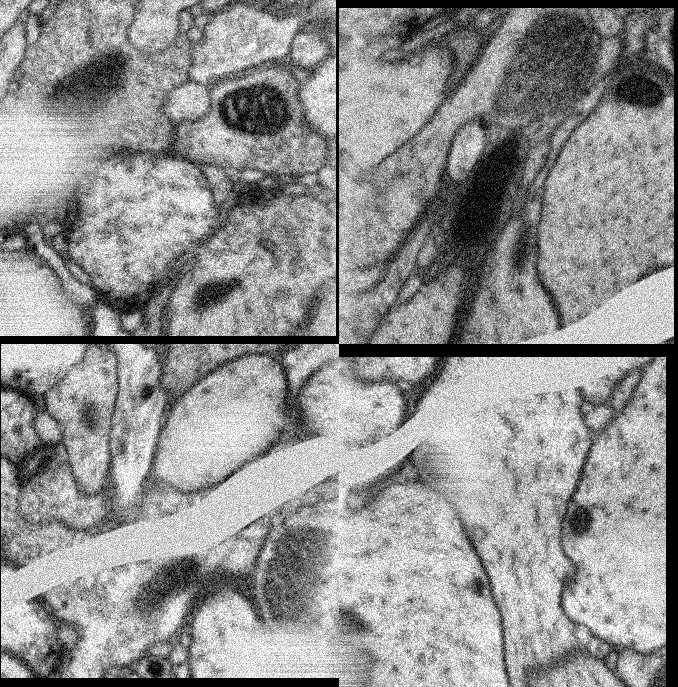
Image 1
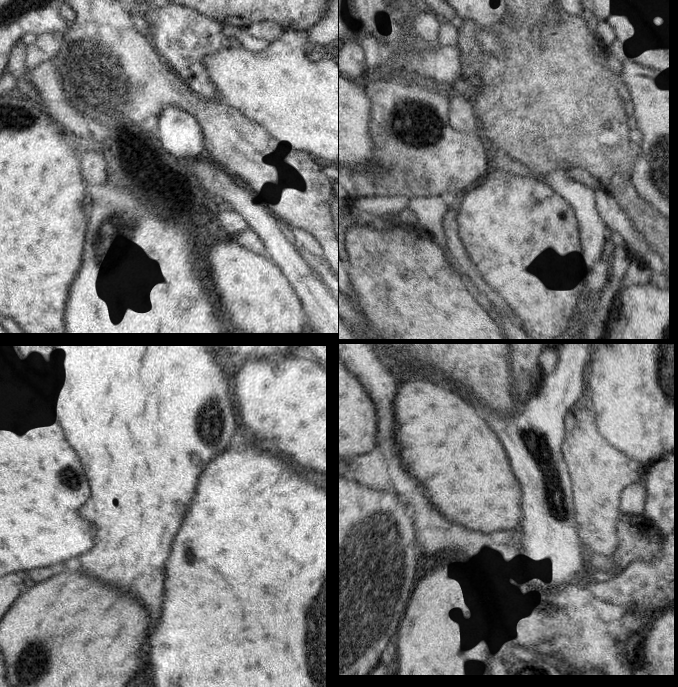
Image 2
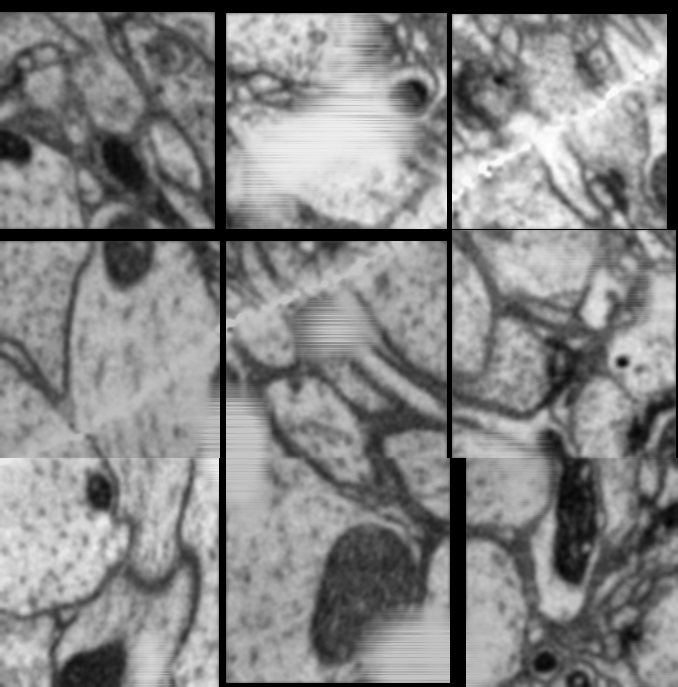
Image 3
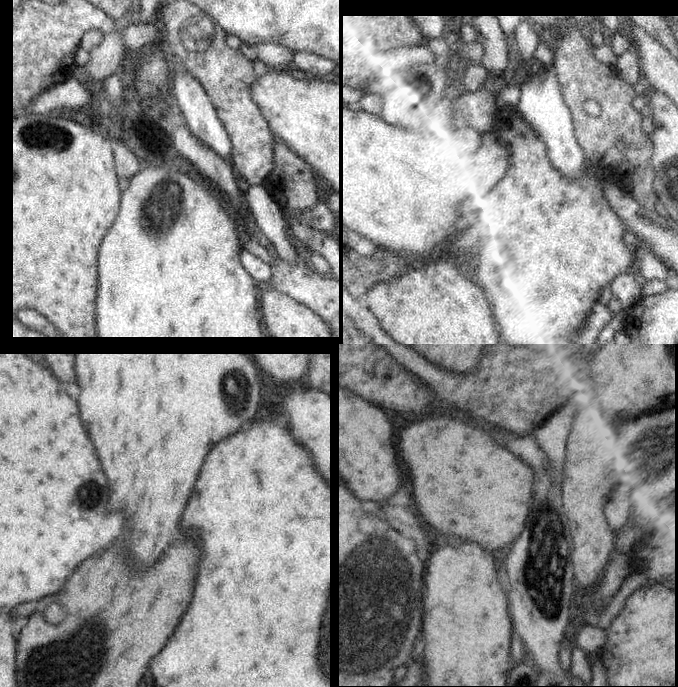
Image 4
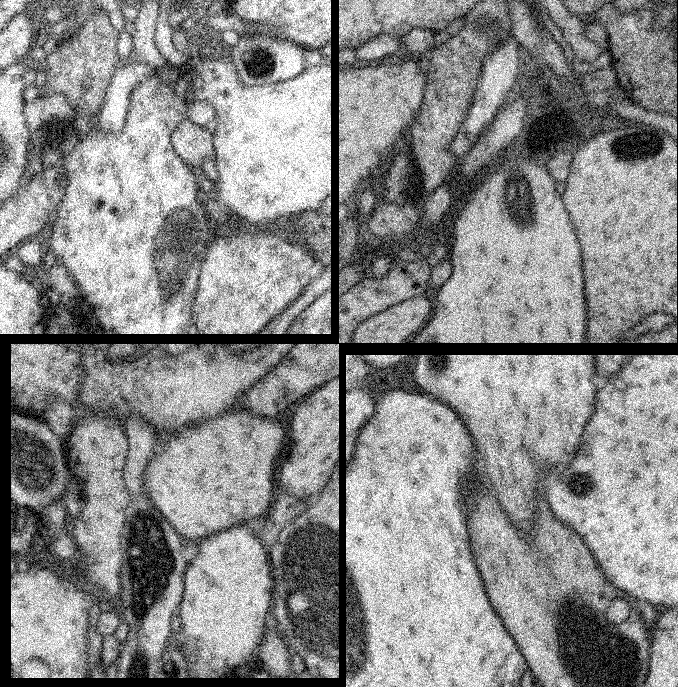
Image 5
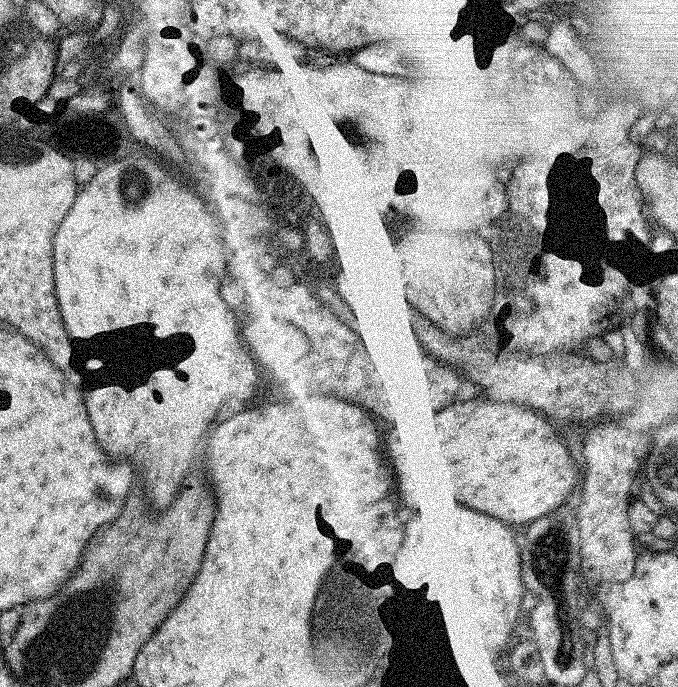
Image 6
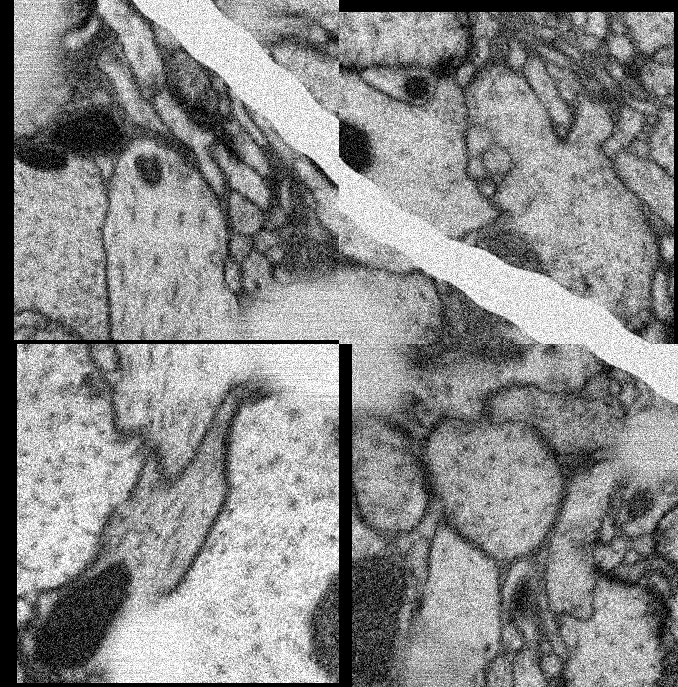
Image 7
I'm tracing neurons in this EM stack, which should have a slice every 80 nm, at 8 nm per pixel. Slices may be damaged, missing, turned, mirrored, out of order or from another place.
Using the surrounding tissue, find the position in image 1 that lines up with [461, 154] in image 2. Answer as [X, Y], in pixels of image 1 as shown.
[196, 132]

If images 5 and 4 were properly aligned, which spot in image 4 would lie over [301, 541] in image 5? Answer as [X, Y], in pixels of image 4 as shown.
[391, 551]

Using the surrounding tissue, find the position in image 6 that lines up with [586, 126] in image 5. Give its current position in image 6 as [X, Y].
[68, 136]

